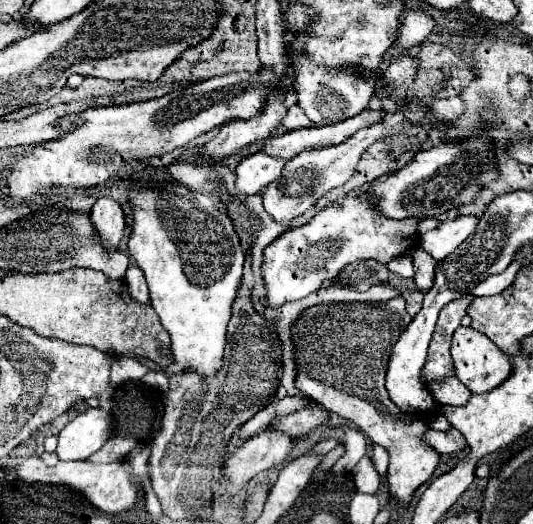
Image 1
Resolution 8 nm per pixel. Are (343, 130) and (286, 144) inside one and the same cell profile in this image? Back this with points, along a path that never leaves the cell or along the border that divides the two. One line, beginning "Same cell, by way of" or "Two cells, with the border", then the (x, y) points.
Same cell, by way of (313, 138)

